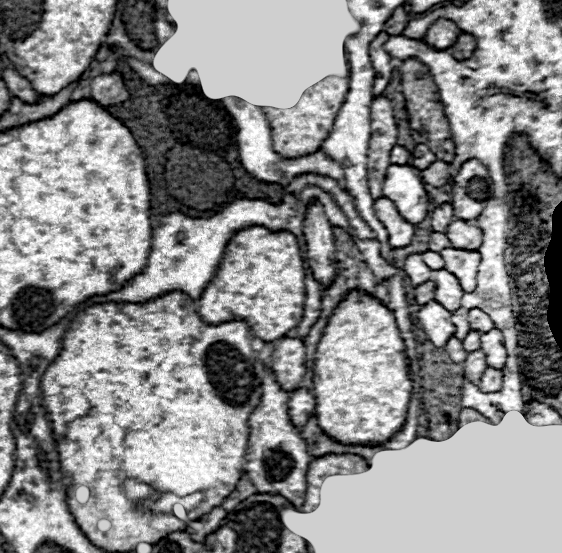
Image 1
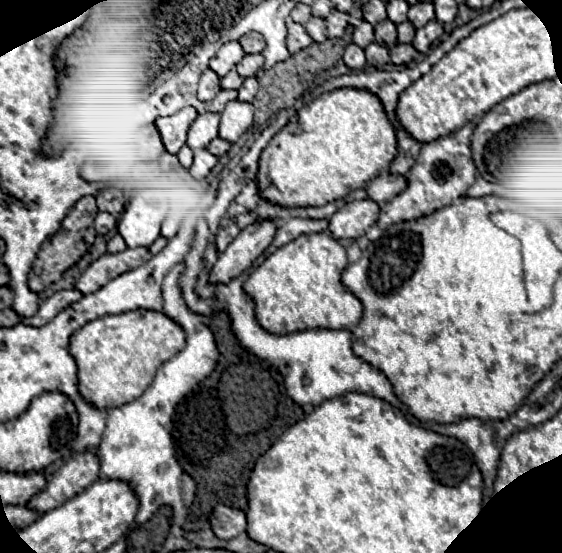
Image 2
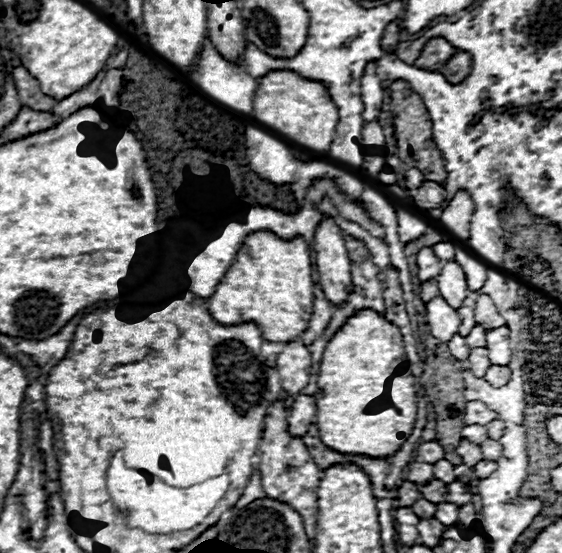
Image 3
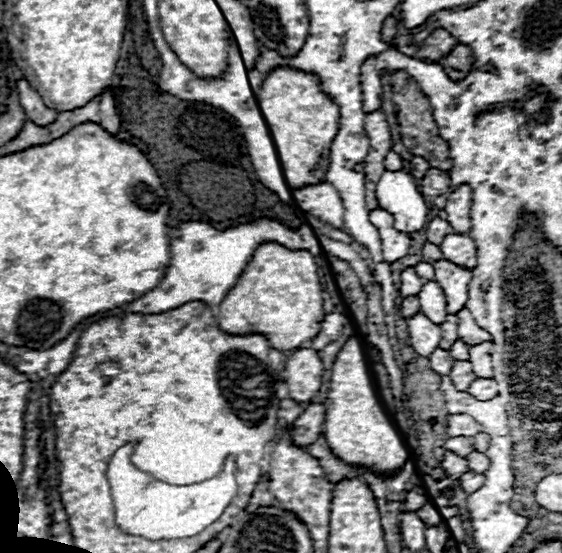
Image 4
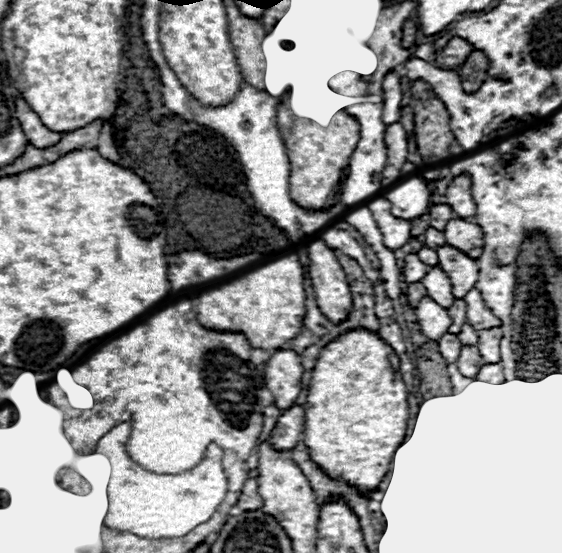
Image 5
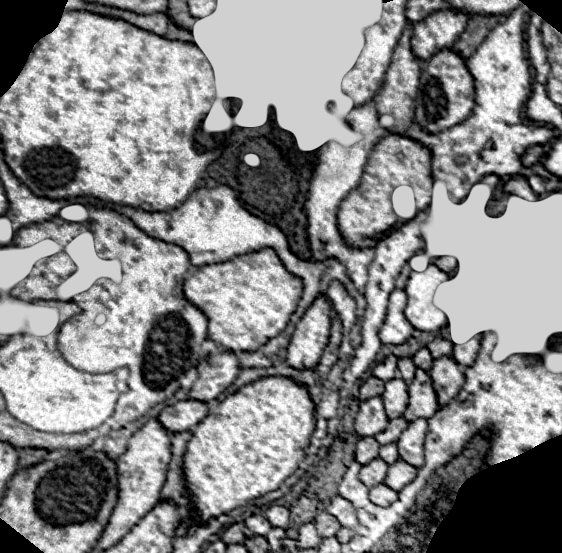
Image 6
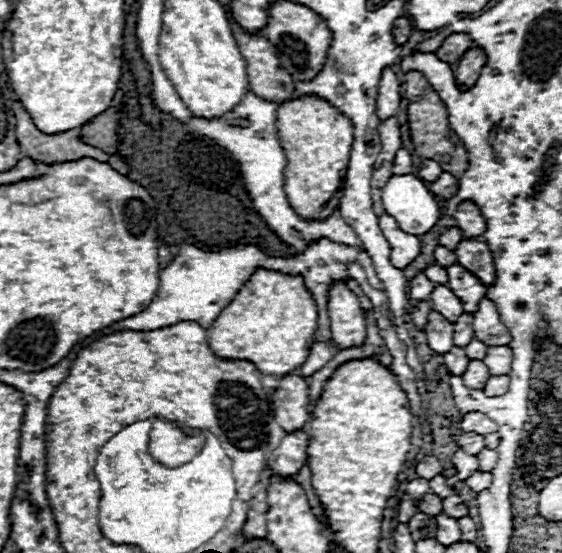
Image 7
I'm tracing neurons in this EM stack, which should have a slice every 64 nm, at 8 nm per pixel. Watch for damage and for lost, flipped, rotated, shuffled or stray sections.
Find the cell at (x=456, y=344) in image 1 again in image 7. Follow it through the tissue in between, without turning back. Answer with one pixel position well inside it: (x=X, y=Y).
(x=457, y=362)

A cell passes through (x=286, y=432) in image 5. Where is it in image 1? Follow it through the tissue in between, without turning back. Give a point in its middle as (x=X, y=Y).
(x=302, y=404)

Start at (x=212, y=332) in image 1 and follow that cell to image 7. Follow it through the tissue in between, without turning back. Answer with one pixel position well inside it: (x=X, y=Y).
(x=172, y=374)

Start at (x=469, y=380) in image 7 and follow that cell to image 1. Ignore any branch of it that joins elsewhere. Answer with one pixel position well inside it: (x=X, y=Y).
(x=474, y=368)

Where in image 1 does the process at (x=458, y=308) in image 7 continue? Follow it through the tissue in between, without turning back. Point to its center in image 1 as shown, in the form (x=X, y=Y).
(x=448, y=291)

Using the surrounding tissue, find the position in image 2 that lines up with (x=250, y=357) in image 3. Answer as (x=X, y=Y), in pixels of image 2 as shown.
(x=376, y=258)

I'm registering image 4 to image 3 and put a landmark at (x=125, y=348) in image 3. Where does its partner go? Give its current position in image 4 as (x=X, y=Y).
(x=128, y=352)

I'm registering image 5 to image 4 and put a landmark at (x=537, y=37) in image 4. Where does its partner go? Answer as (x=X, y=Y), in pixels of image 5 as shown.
(x=548, y=42)

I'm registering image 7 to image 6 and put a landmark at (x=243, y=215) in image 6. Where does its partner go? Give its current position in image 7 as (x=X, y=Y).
(x=213, y=252)

